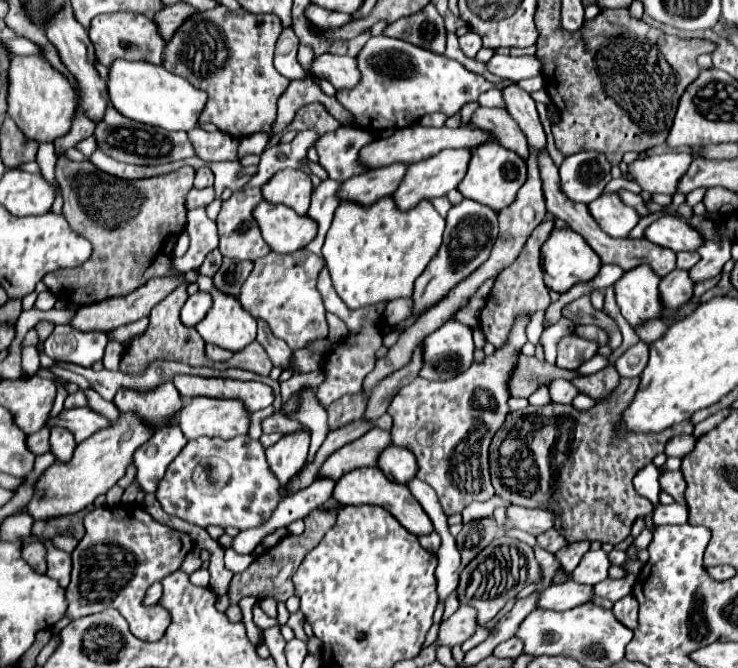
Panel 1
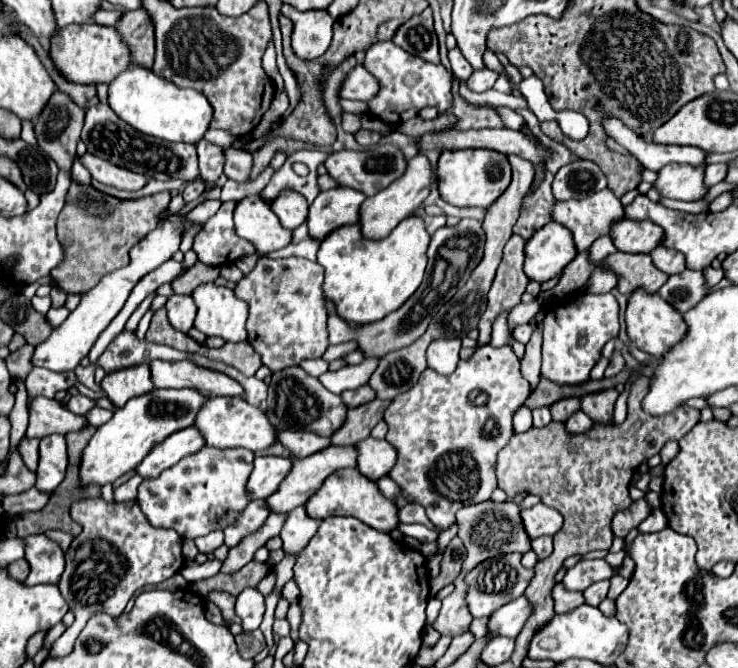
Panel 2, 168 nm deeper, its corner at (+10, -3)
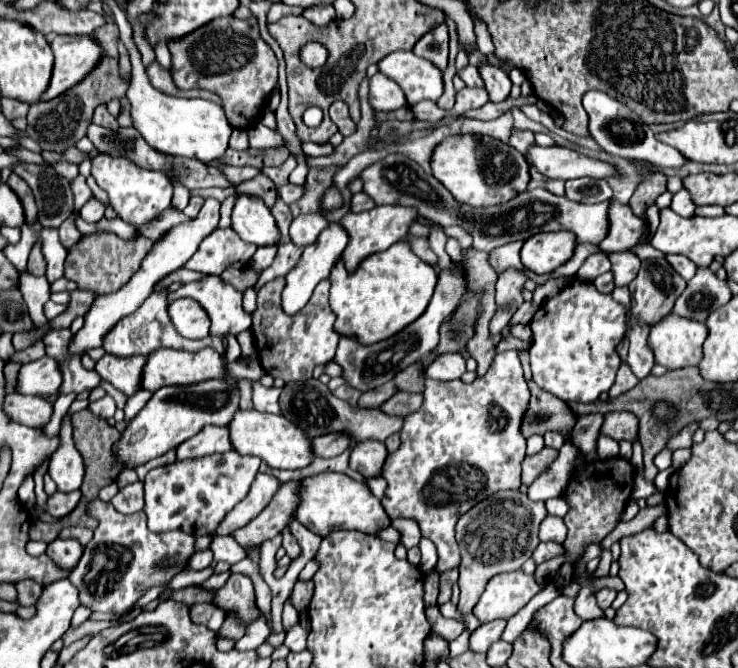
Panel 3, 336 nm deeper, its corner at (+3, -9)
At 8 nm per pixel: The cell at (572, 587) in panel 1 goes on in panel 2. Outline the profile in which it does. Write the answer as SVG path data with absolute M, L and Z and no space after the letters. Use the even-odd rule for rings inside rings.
M525 596L505 604L503 608L499 608L497 612L493 612L487 620L487 634L489 638L493 636L509 636L509 638L515 638L525 620L531 616L531 606L527 602Z

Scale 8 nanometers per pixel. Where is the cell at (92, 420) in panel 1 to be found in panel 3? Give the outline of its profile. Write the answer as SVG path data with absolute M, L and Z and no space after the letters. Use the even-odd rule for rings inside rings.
M8 394L4 402L4 410L12 416L12 420L42 430L52 418L52 404L40 396L26 396L26 394Z

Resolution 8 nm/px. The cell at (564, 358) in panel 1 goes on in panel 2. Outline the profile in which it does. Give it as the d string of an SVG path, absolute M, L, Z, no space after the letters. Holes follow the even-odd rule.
M575 292L557 304L545 304L543 316L543 364L541 376L559 384L575 386L589 380L591 368L601 358L603 346L619 334L619 304L613 294Z

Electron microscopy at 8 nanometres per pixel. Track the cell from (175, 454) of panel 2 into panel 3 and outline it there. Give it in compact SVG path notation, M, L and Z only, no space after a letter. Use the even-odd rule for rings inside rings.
M206 426L196 438L184 442L184 446L178 446L176 450L176 460L194 460L194 458L204 458L210 454L226 452L230 450L230 438L228 438L228 428L226 426Z

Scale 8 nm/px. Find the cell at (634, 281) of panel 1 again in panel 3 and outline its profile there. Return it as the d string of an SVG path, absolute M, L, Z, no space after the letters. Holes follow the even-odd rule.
M674 312L666 314L660 322L650 326L648 346L658 364L668 370L696 366L702 358L702 344L706 340L704 322L682 318Z

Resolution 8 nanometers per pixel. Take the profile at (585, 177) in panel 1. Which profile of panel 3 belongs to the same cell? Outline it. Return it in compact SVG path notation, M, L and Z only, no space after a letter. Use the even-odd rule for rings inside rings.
M576 178L566 182L566 198L580 204L596 204L612 198L612 188L606 180L598 178Z

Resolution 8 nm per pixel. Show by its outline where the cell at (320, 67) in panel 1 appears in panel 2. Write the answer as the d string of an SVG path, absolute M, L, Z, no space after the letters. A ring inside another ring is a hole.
M355 66L341 88L341 98L349 98L349 100L363 100L369 102L371 96L377 96L377 78L373 74L369 74L363 66Z

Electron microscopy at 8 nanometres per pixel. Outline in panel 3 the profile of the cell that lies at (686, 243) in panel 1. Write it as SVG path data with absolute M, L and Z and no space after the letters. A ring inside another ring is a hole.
M614 202L608 220L610 220L610 228L608 228L608 236L600 244L602 250L630 252L638 244L646 244L646 238L650 234L648 224L644 222L644 218L636 216L628 206Z

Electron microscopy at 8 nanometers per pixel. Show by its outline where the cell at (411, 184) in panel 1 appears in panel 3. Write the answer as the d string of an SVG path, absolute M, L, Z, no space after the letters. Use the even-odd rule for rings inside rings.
M386 204L386 206L374 206L372 210L366 212L348 212L340 222L342 226L348 230L350 234L350 242L348 248L344 250L342 258L344 258L344 266L352 272L366 256L370 256L372 252L382 252L386 248L390 248L394 242L402 240L404 236L408 236L410 224L416 222L418 218L418 210L412 206L400 206L400 204Z

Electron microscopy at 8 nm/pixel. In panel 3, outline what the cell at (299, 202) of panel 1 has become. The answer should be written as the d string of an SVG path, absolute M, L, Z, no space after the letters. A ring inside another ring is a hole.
M300 214L290 224L290 238L298 246L312 244L318 234L328 226L328 220L320 214Z

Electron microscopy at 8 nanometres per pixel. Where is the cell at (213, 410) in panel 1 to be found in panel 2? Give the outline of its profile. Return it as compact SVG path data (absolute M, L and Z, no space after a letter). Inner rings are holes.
M233 396L209 398L197 414L195 428L203 432L207 446L213 448L249 448L251 452L263 452L269 446L277 444L277 428L273 428L267 414L243 398Z

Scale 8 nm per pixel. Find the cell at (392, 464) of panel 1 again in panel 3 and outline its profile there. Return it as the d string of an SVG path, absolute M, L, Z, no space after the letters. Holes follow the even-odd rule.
M366 440L354 444L350 454L350 466L352 470L358 470L364 478L378 478L382 476L386 458L388 458L388 450L382 442Z

